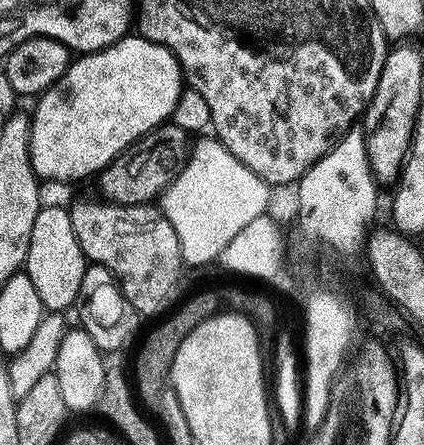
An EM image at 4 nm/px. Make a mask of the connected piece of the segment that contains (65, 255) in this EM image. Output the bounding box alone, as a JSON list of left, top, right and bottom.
[25,207,89,313]

